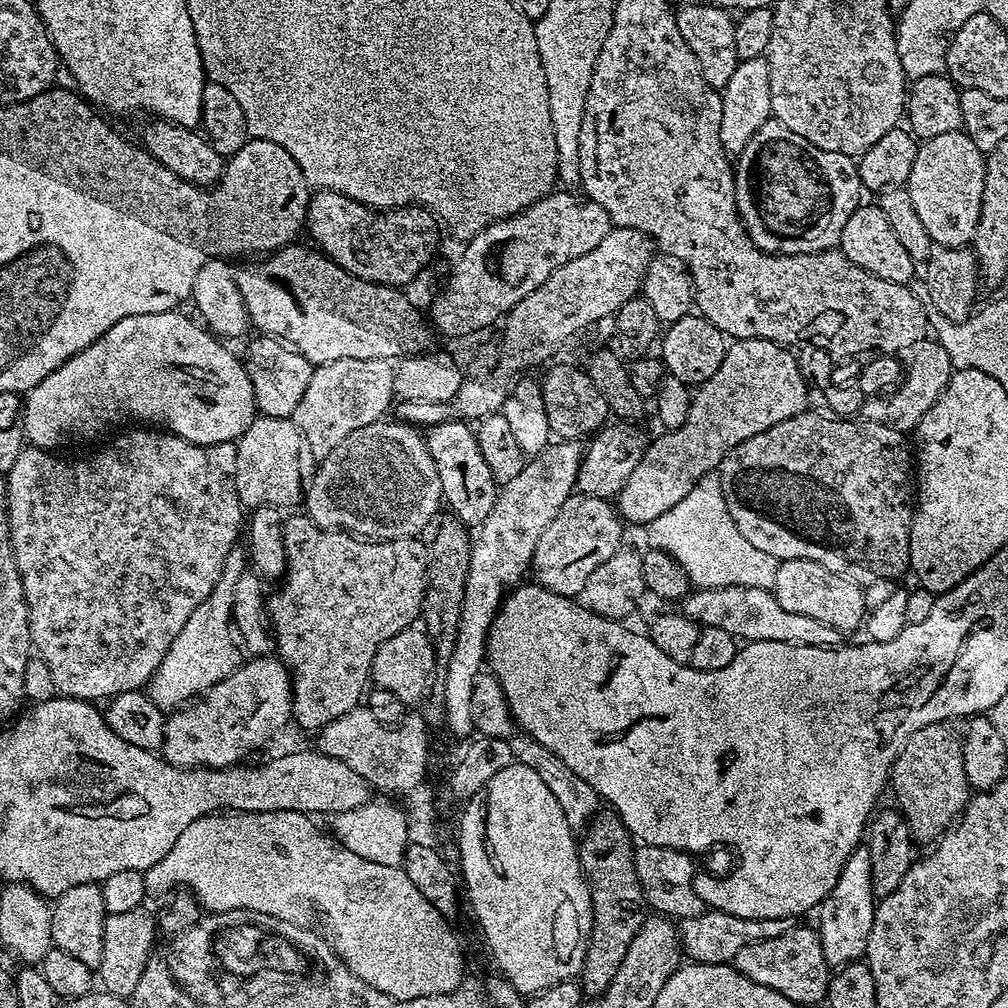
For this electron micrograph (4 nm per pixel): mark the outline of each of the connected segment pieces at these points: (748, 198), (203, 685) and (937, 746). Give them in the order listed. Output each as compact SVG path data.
M774 118L746 142L734 164L736 213L754 246L781 256L836 248L846 218L862 203L857 161L822 150Z
M238 546L232 548L230 554L226 554L224 569L214 590L197 606L194 614L186 618L186 624L182 626L180 633L174 638L174 642L170 642L170 650L166 650L160 669L152 675L152 679L146 685L147 696L157 707L163 710L181 707L225 676L229 676L241 663L242 656L236 653L238 644L230 627L230 613L234 584L238 582L239 574L245 568L245 551Z
M947 723L927 724L914 734L910 734L900 745L898 755L889 772L890 790L896 796L896 806L908 824L915 841L931 843L939 839L945 830L959 817L970 799L970 789L966 782L962 763L961 739L948 728Z

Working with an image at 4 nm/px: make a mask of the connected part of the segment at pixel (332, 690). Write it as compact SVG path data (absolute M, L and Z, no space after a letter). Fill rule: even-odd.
M307 514L292 516L283 521L284 546L288 565L286 575L279 585L280 592L267 597L266 605L268 617L271 620L271 631L274 633L274 648L281 660L288 666L292 674L292 720L300 723L304 728L319 730L334 722L334 718L342 718L342 714L350 714L350 710L361 707L366 696L366 689L370 684L372 659L374 654L394 634L404 628L413 627L421 619L424 607L424 585L428 579L428 550L425 541L420 538L407 536L397 540L365 540L351 532L342 532L334 528L319 528Z

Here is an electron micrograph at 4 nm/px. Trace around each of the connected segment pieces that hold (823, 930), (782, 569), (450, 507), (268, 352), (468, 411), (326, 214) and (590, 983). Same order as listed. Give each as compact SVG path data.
M859 846L846 858L834 890L826 894L821 902L818 915L818 931L822 942L822 954L829 969L839 970L846 964L859 961L868 951L870 930L874 926L877 897L872 895L872 875L870 874L870 854L867 847Z
M809 560L779 561L774 574L774 586L770 590L786 610L791 610L794 614L806 614L818 622L826 622L826 626L834 626L834 630L838 630L841 634L848 634L855 628L857 631L864 623L866 609L863 587L857 581L842 578L838 574L826 570L826 566L822 566L818 562L810 562Z
M449 418L427 429L426 447L428 457L434 462L434 470L438 470L440 494L447 511L467 524L469 529L479 528L482 522L486 522L486 514L494 510L498 485L494 474L490 474L490 466L486 466L486 460L478 450L475 431L467 423Z
M256 334L253 337L248 349L242 352L242 363L250 378L250 386L254 390L257 413L274 418L291 418L294 406L302 402L302 394L310 384L314 365L276 336Z
M613 227L590 254L582 254L554 270L538 290L526 294L522 302L518 302L511 308L508 315L503 317L502 325L504 329L500 332L500 341L497 344L488 344L472 361L464 372L464 381L458 386L458 392L454 401L454 412L457 417L468 422L479 421L481 416L491 416L492 413L501 411L506 402L506 398L516 387L516 382L527 368L532 368L535 364L540 364L543 360L551 361L556 351L571 338L575 332L580 332L583 328L588 328L591 324L596 324L599 320L606 321L612 318L618 309L631 300L641 291L644 281L644 272L648 269L649 260L653 259L654 248L648 237L640 232L635 232L629 228Z
M323 190L317 191L315 195L308 201L308 216L306 219L306 232L312 235L311 243L315 245L319 251L323 252L329 260L332 260L338 266L342 266L342 270L346 270L350 274L354 274L358 278L362 278L366 282L374 282L375 284L388 284L392 288L400 288L408 284L428 263L432 260L432 255L436 252L436 228L438 232L438 221L432 213L425 208L418 208L409 206L406 208L389 208L387 210L377 210L374 208L367 208L364 204L354 202L352 198L346 198L337 192L325 192Z
M611 810L597 811L582 835L578 840L578 855L590 890L592 922L582 952L579 979L583 995L591 998L600 996L614 982L614 974L618 974L618 966L626 958L634 934L644 926L646 905L636 873L634 840L620 817Z

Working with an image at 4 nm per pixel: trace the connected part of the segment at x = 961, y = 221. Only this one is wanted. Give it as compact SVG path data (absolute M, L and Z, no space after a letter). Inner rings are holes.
M963 130L940 134L917 147L906 187L914 210L933 243L954 248L971 243L980 217L985 159Z

